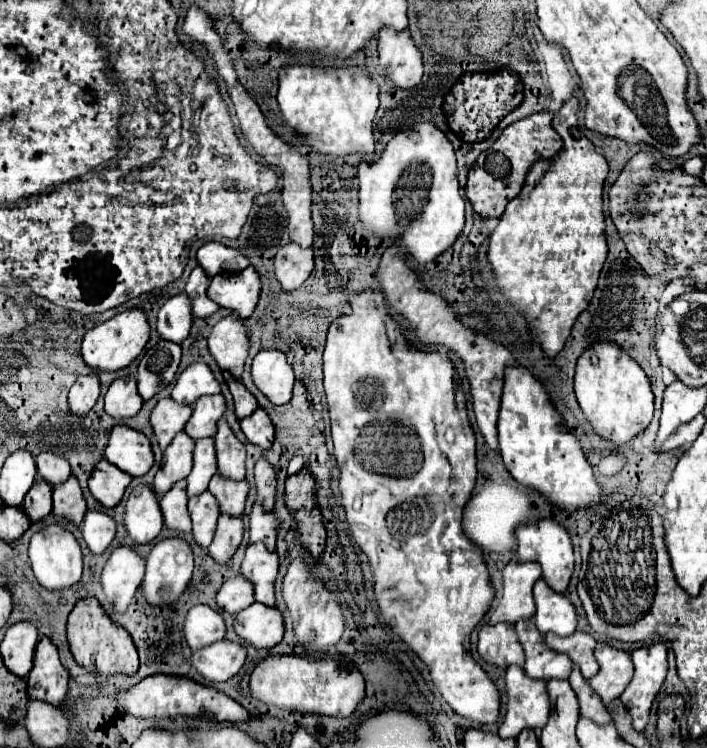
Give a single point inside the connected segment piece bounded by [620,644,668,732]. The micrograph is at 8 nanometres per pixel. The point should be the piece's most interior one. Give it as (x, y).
(650, 665)

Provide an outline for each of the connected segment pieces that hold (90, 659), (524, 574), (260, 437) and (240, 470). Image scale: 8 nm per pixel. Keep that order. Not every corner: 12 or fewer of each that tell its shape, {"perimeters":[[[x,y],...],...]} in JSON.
{"perimeters":[[[96,598],[68,616],[68,644],[88,672],[138,670],[130,634]],[[510,560],[502,570],[502,598],[490,624],[534,616],[536,562]],[[258,408],[240,420],[248,442],[262,450],[272,446],[274,426]],[[226,418],[218,420],[220,476],[244,480],[246,450]]]}

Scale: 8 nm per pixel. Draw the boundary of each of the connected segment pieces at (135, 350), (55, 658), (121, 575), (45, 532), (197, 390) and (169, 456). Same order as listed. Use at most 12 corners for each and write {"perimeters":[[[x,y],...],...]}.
{"perimeters":[[[140,310],[90,328],[82,358],[94,372],[116,372],[150,338]],[[50,638],[28,674],[30,700],[62,706],[70,674]],[[128,546],[116,548],[102,590],[124,614],[142,582],[144,560]],[[52,524],[30,540],[32,572],[46,590],[82,578],[76,538]],[[204,362],[190,364],[172,388],[172,400],[194,404],[218,394]],[[178,432],[154,478],[162,498],[192,470],[194,440]]]}

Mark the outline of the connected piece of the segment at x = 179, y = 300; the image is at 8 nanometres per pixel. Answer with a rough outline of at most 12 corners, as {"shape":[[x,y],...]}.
{"shape":[[186,294],[158,310],[160,338],[182,344],[192,314]]}

